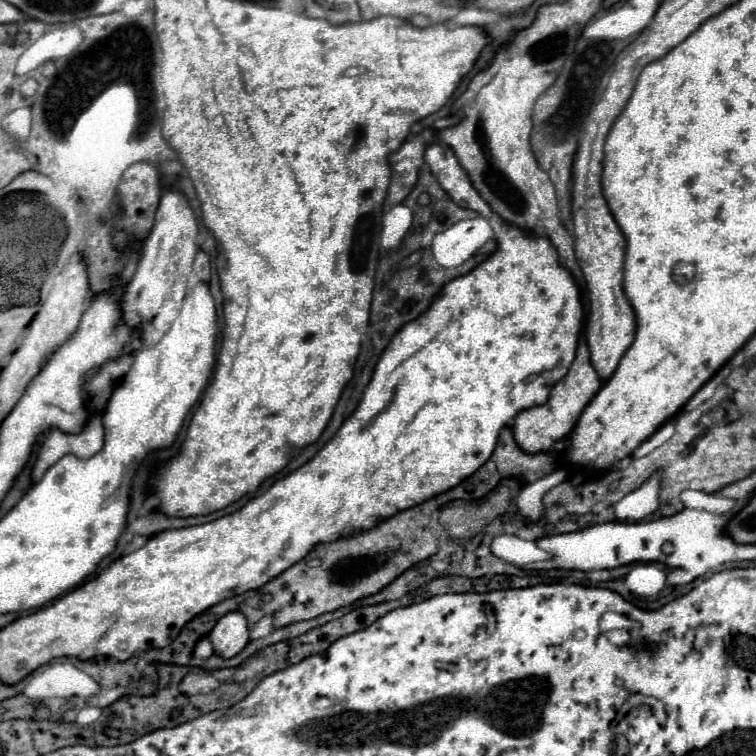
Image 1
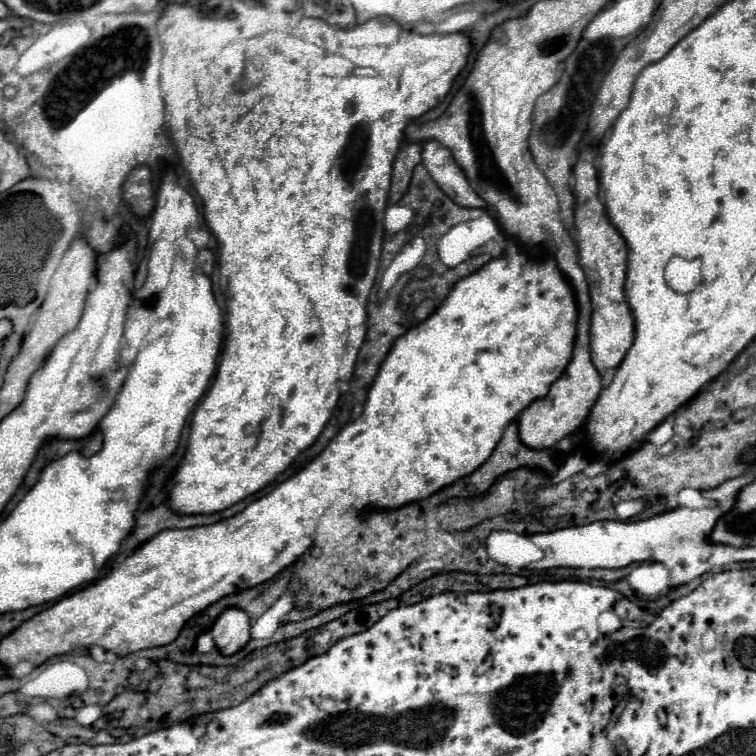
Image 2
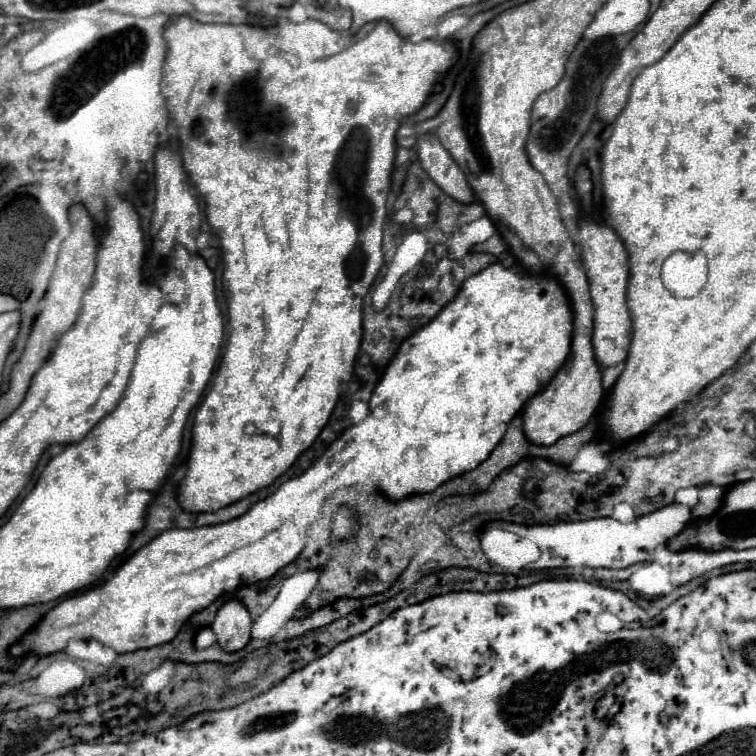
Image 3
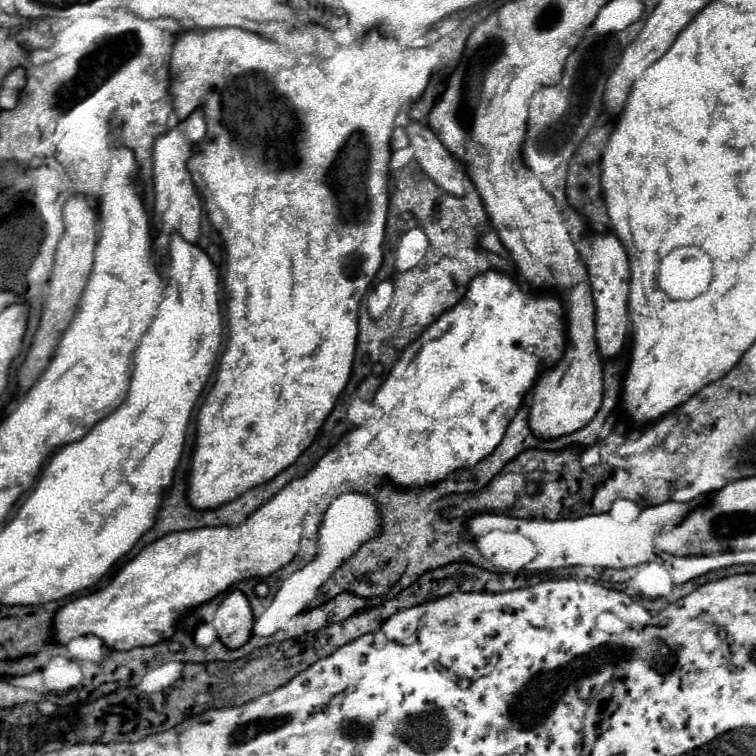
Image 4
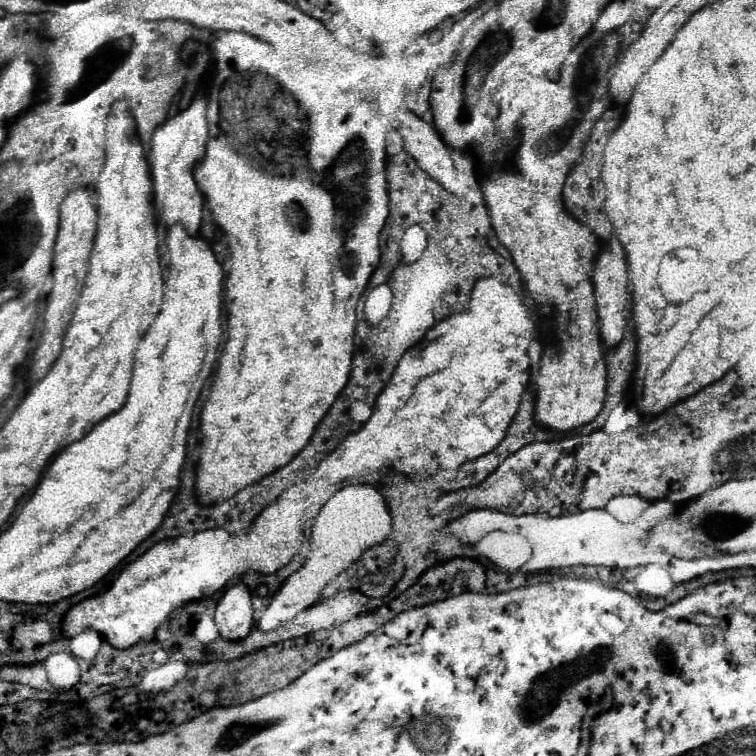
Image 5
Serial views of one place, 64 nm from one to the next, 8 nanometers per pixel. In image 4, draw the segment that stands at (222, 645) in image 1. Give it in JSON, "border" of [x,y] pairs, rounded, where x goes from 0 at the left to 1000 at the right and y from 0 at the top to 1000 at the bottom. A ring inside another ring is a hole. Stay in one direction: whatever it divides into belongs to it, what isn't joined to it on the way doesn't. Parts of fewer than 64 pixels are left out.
{"border":[[[307,780],[286,807],[283,828],[302,857],[317,857],[333,841],[333,807],[320,780]]]}

